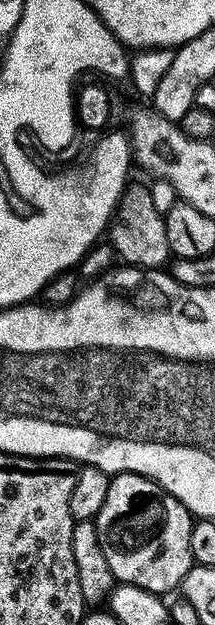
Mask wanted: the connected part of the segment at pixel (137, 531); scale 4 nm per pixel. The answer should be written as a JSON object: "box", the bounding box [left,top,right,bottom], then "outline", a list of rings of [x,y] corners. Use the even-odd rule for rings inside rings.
{"box":[94,475,196,597],"outline":[[[117,475],[109,485],[109,497],[105,500],[105,509],[101,509],[99,518],[94,520],[95,528],[101,537],[101,549],[105,549],[105,561],[113,569],[120,584],[135,586],[147,590],[153,595],[167,597],[170,591],[178,592],[185,577],[196,566],[191,552],[191,529],[193,516],[181,505],[179,499],[170,498],[160,483],[147,479],[143,475]]]}

